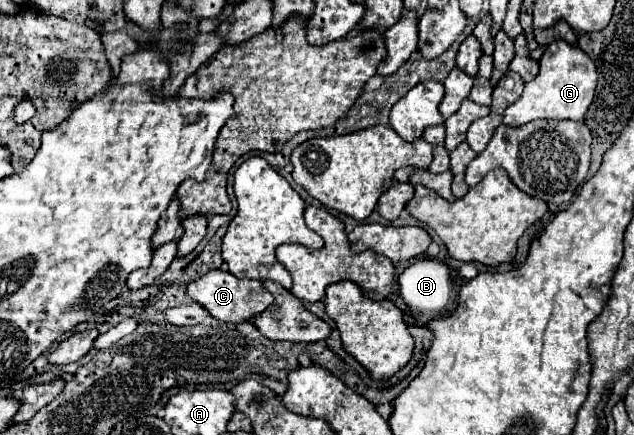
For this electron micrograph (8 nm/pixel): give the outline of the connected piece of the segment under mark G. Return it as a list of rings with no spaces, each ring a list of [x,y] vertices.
[[[554,39],[540,59],[540,73],[524,85],[522,97],[506,107],[504,123],[510,127],[520,127],[534,119],[584,121],[584,115],[594,99],[596,83],[598,71],[594,61],[576,45],[570,45],[564,39]]]

